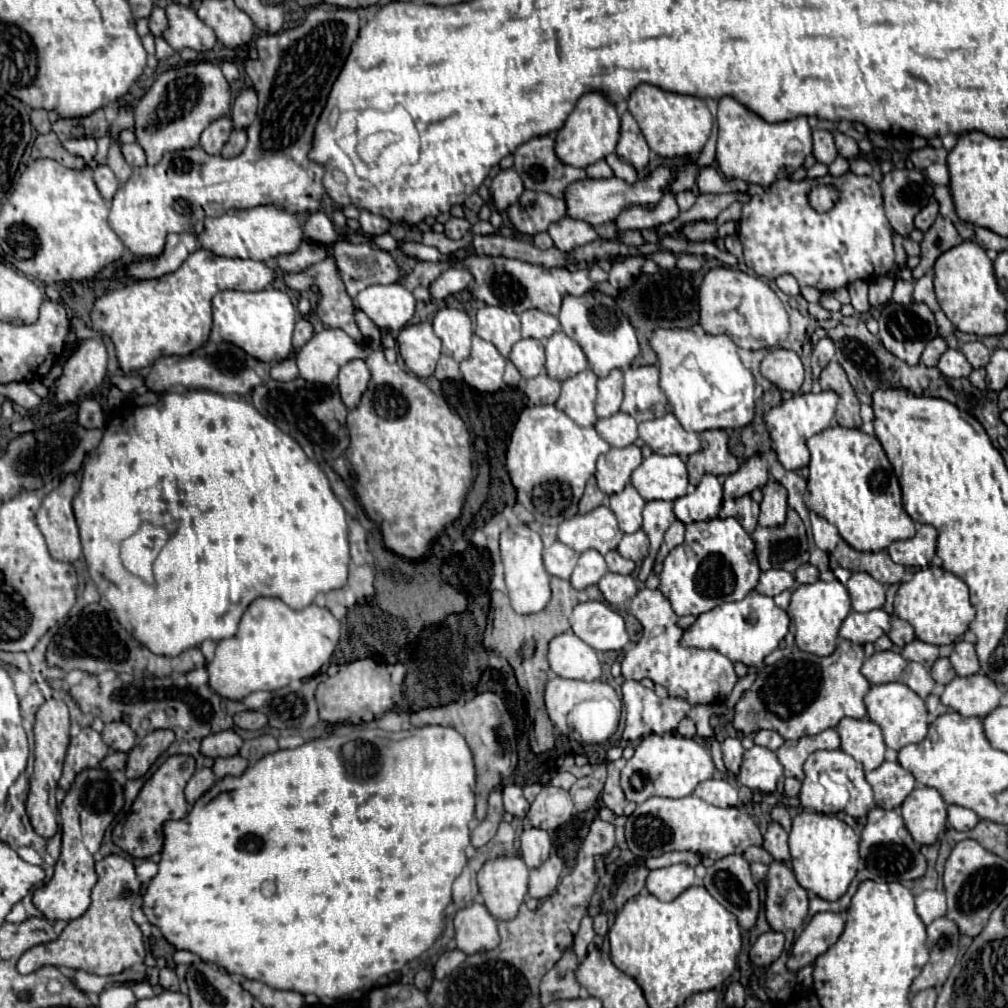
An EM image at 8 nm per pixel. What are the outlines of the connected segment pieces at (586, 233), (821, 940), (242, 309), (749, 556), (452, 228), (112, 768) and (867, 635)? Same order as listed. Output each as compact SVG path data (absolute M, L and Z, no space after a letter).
M571 216L551 224L547 232L553 238L555 248L559 248L561 252L569 252L575 246L585 246L597 240L597 232L591 224L583 220L573 220Z
M819 912L805 926L803 934L797 938L787 968L797 972L803 966L811 964L817 956L825 954L843 934L845 920L837 912Z
M273 286L261 292L223 290L213 298L213 324L219 328L221 338L239 346L249 356L261 362L281 362L291 356L295 316L297 310L291 304L291 298L285 292L275 290Z
M715 518L687 526L683 546L669 552L659 576L659 590L669 598L675 614L699 616L723 602L743 600L757 586L761 570L755 558L753 540L739 520Z
M451 218L447 224L445 224L445 234L453 240L457 238L463 238L467 232L469 232L471 224L465 220L465 218Z
M111 752L107 758L103 758L101 766L107 770L107 772L117 772L117 770L123 770L127 764L127 754L125 752Z
M882 608L871 612L851 612L839 630L839 636L853 644L867 644L891 632L891 614Z

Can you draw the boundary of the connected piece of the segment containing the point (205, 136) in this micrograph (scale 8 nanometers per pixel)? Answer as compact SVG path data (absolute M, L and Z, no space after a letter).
M225 116L217 118L215 122L211 122L211 126L207 126L207 130L203 130L201 148L207 150L207 154L221 154L231 130L233 130L231 118Z

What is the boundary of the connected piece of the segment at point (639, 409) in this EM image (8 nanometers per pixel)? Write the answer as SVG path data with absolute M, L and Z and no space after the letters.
M657 366L625 370L625 400L621 410L631 414L637 422L661 418L671 412L671 404L659 386Z

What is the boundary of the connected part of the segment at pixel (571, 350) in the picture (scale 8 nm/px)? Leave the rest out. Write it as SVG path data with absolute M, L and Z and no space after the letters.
M557 332L551 338L547 338L545 356L547 356L547 364L545 364L547 374L551 378L559 380L561 384L567 378L571 378L587 368L585 352L565 332Z

